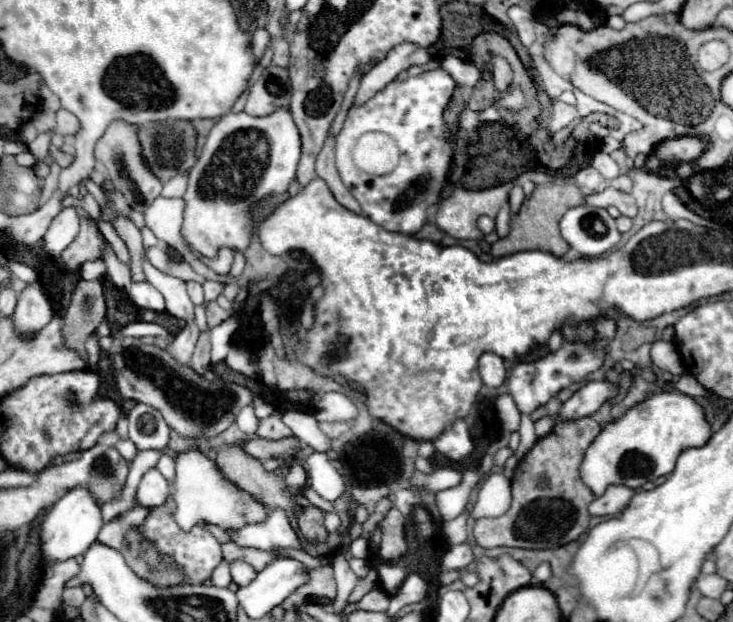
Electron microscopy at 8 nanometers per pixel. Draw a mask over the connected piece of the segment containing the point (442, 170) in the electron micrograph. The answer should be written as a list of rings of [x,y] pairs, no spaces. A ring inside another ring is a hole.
[[[427,70],[419,76],[409,76],[407,80],[389,82],[365,104],[353,106],[345,118],[335,144],[339,176],[361,204],[363,214],[377,220],[377,224],[385,230],[397,228],[397,232],[403,234],[417,234],[427,222],[427,210],[439,204],[441,190],[451,170],[455,146],[453,134],[443,116],[453,90],[455,82],[447,70]],[[367,132],[385,132],[397,142],[401,158],[393,172],[385,176],[371,176],[355,166],[355,144]]]

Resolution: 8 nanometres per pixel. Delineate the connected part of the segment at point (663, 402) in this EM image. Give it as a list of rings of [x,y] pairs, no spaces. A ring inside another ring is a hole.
[[[663,392],[645,398],[619,420],[607,424],[595,442],[589,446],[581,464],[581,478],[601,496],[609,484],[625,484],[641,488],[645,482],[655,482],[659,476],[669,474],[675,468],[677,456],[693,446],[705,446],[711,436],[711,426],[705,418],[705,410],[691,396],[681,392]],[[649,464],[649,478],[647,478]]]

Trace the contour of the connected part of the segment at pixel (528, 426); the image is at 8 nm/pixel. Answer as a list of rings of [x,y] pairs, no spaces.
[[[523,414],[523,416],[521,416],[521,428],[519,428],[521,444],[519,444],[519,448],[515,450],[515,456],[517,456],[517,458],[523,458],[523,456],[527,454],[527,450],[529,450],[529,448],[535,444],[535,440],[537,440],[533,424],[535,424],[535,422],[533,422],[527,414]]]

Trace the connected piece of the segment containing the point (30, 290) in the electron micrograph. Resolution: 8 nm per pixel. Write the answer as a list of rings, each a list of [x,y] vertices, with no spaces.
[[[27,286],[17,300],[17,308],[13,312],[15,328],[21,334],[33,334],[41,330],[53,318],[53,310],[47,310],[45,294],[39,292],[35,286]]]

